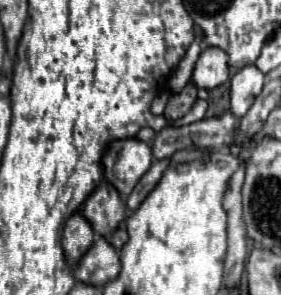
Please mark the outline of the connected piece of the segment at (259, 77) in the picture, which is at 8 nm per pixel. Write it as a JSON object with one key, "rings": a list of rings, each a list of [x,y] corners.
{"rings":[[[247,65],[239,73],[233,75],[233,79],[231,79],[231,113],[235,113],[235,117],[241,119],[249,111],[255,97],[263,89],[263,81],[265,81],[265,75],[255,65]]]}

